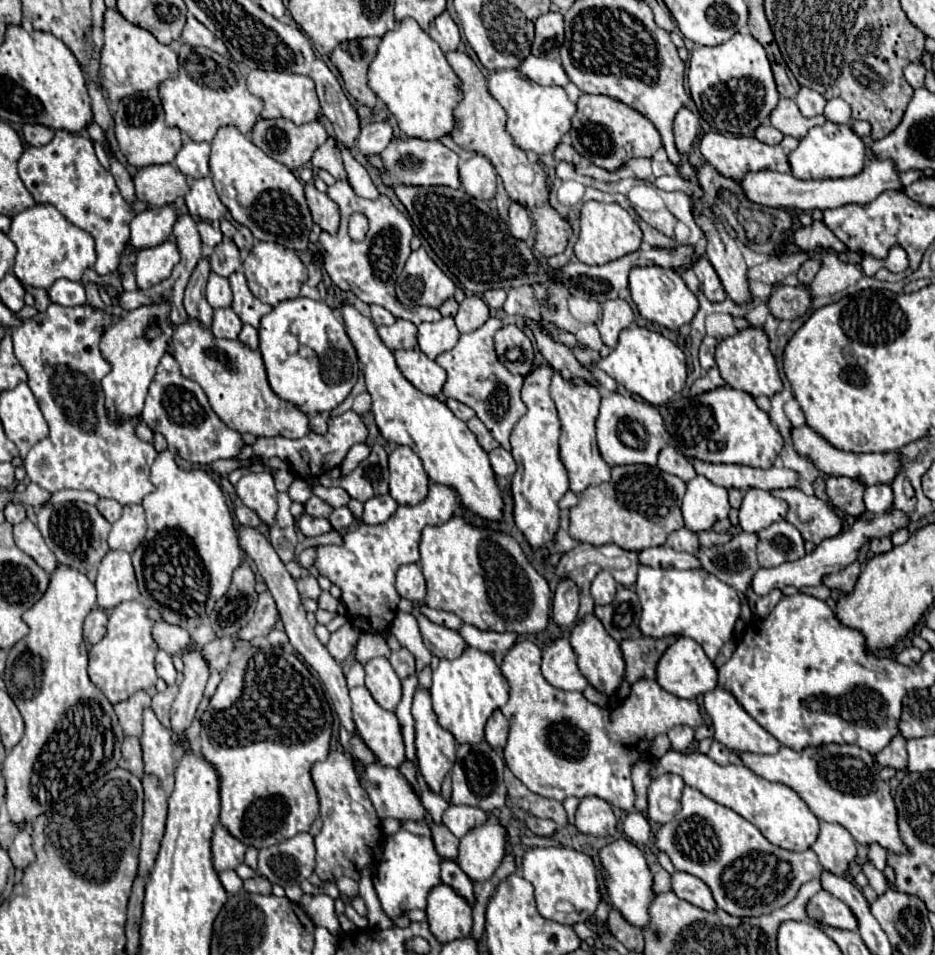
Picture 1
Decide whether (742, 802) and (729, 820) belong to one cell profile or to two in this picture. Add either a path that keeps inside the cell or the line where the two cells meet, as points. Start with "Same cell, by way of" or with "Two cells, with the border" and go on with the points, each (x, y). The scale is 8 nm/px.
Two cells, with the border (701, 792), (709, 797), (709, 799), (729, 807), (735, 813), (739, 813), (741, 817), (744, 817), (755, 825), (757, 829), (760, 829), (766, 838)

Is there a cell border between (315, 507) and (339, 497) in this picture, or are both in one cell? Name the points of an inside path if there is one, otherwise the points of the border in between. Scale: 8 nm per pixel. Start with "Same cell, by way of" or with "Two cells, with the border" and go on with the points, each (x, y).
Two cells, with the border (313, 495), (316, 495), (334, 508)

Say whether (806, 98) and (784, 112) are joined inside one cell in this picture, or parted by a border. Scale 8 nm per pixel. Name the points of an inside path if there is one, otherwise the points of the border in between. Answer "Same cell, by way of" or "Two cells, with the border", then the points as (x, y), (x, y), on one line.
Two cells, with the border (794, 98), (797, 107), (799, 107), (799, 111), (801, 111), (801, 113), (805, 117), (816, 117), (817, 115), (823, 114)

